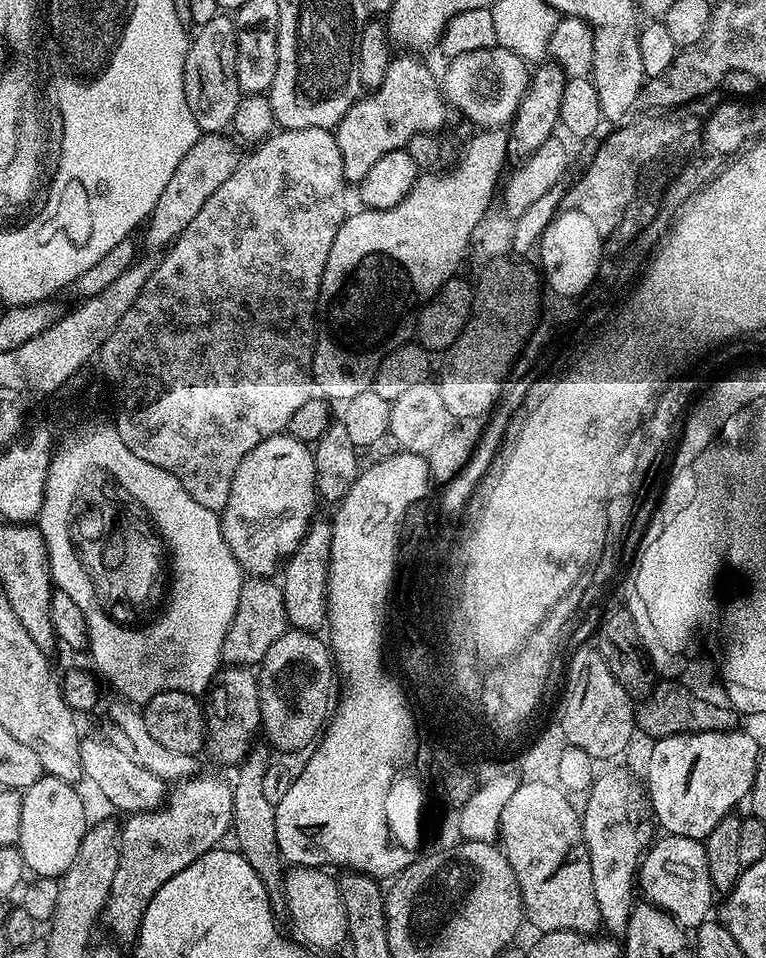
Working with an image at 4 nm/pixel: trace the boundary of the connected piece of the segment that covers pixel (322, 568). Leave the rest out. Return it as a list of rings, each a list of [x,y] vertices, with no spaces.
[[[313,519],[301,544],[282,568],[284,580],[279,581],[286,606],[289,625],[303,632],[325,631],[328,623],[328,567],[330,566],[330,538],[332,526],[327,519]]]

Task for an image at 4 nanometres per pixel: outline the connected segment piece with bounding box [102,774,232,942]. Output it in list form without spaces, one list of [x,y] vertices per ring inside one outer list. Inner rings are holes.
[[[199,774],[189,780],[177,783],[167,793],[166,799],[153,812],[134,813],[123,821],[120,829],[120,861],[114,874],[114,886],[110,886],[110,895],[104,907],[102,924],[112,928],[116,936],[128,942],[135,941],[136,933],[140,931],[140,923],[146,914],[146,906],[150,906],[150,898],[174,878],[174,874],[182,874],[186,866],[190,866],[202,854],[211,852],[221,843],[225,835],[229,835],[232,827],[232,786],[226,779],[219,780],[216,776]]]

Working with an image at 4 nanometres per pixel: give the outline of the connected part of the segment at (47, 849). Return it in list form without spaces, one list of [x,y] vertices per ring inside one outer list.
[[[42,775],[38,778],[38,782],[34,782],[34,786],[23,789],[24,797],[22,798],[22,834],[20,835],[19,850],[24,859],[25,869],[29,873],[35,874],[36,876],[54,876],[61,877],[64,875],[66,870],[70,870],[70,862],[74,862],[74,857],[78,854],[78,846],[82,846],[82,838],[88,833],[90,827],[90,819],[88,820],[88,812],[84,809],[84,800],[75,792],[73,785],[67,780],[58,778],[57,776]]]

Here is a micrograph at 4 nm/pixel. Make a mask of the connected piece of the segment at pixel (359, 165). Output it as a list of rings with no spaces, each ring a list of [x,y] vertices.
[[[400,55],[404,56],[398,57],[397,60],[396,57],[389,59],[388,69],[382,82],[369,91],[372,92],[369,96],[361,95],[356,103],[350,106],[350,110],[346,110],[344,117],[335,126],[338,154],[342,154],[342,170],[349,182],[358,182],[362,178],[366,178],[366,174],[370,174],[370,166],[374,166],[374,162],[378,162],[378,158],[391,152],[407,149],[414,132],[439,133],[449,123],[450,108],[441,93],[437,77],[432,77],[431,70],[420,61],[419,55]]]

